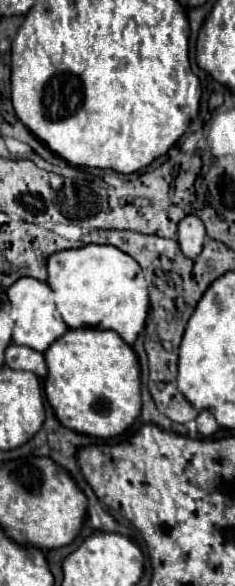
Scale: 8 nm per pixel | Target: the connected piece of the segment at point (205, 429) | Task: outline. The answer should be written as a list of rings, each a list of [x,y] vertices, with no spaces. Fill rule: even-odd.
[[[201,410],[199,416],[197,416],[197,430],[203,434],[203,436],[211,436],[213,432],[217,432],[219,424],[217,420],[213,418],[213,414],[209,410]]]

